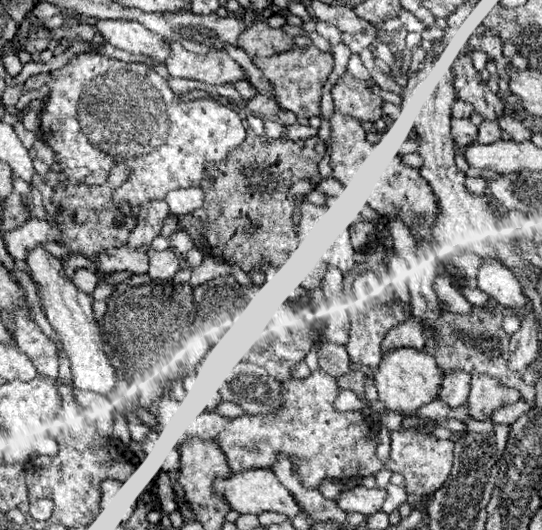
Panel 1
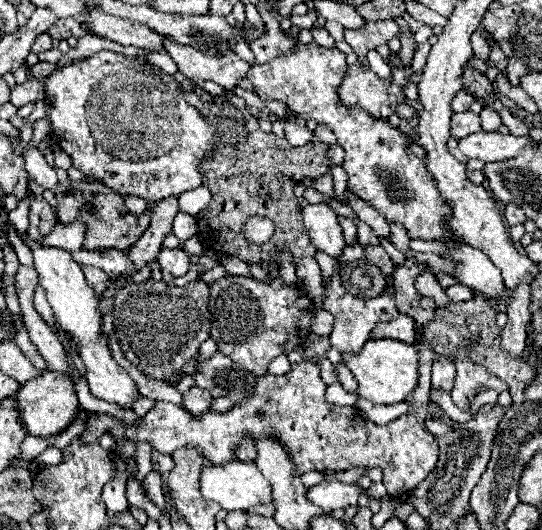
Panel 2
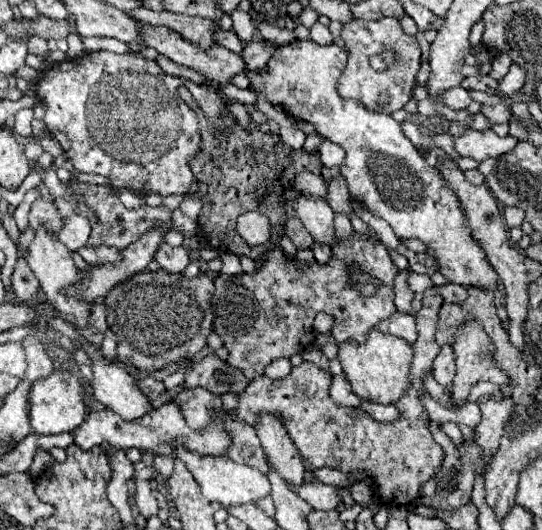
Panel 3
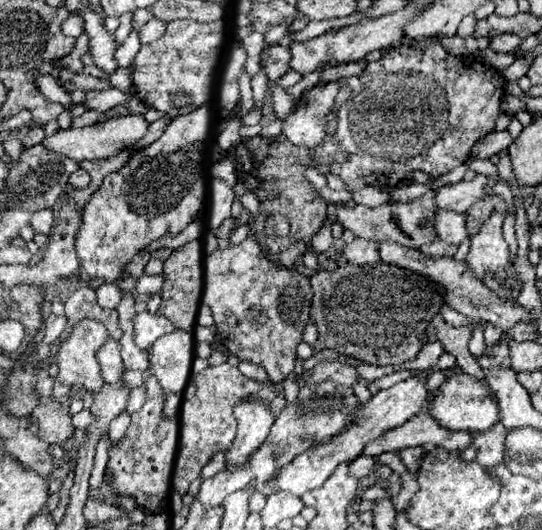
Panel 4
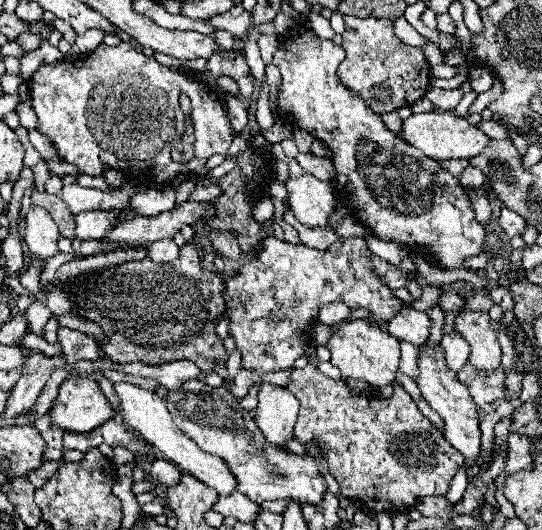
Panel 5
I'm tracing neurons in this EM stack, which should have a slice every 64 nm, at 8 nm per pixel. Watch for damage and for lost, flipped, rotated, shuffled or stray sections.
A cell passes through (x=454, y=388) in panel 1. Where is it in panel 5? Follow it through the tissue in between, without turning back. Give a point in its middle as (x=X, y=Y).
(x=457, y=351)

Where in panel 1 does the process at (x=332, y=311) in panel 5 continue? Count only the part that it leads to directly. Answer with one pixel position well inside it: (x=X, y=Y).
(x=338, y=328)

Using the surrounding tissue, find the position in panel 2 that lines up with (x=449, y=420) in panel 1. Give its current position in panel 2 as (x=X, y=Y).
(x=434, y=415)

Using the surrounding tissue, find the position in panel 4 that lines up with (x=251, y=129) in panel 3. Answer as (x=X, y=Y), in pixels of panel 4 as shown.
(x=270, y=126)

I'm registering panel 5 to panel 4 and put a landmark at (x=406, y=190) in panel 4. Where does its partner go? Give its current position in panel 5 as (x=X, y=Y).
(x=124, y=192)

